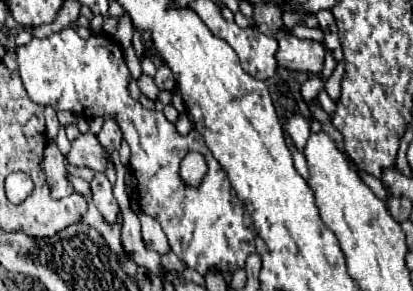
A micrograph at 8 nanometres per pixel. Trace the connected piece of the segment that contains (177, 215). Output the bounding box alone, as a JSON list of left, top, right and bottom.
[17,29,255,275]

